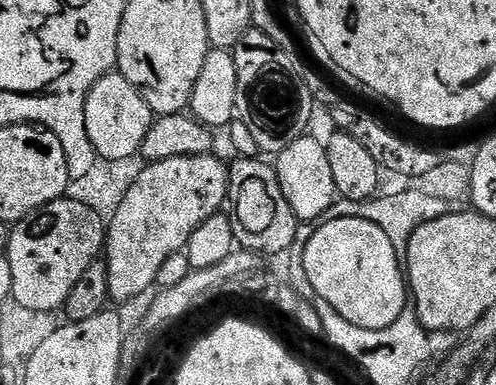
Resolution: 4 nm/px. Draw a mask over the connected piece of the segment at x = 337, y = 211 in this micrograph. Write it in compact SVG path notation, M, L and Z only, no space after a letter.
M415 187L415 189L405 189L397 191L389 195L380 194L369 200L361 202L349 201L348 199L336 198L336 201L320 216L315 217L313 220L305 223L299 223L297 227L297 237L294 238L294 245L291 247L293 253L304 253L307 248L309 240L312 239L313 234L317 233L317 229L323 228L329 224L330 221L339 219L367 219L369 222L377 225L382 232L392 242L395 254L394 256L403 261L407 258L408 243L411 240L413 233L426 221L433 221L439 217L456 215L463 213L469 209L467 201L441 199L441 197L433 197L427 195L422 188Z

